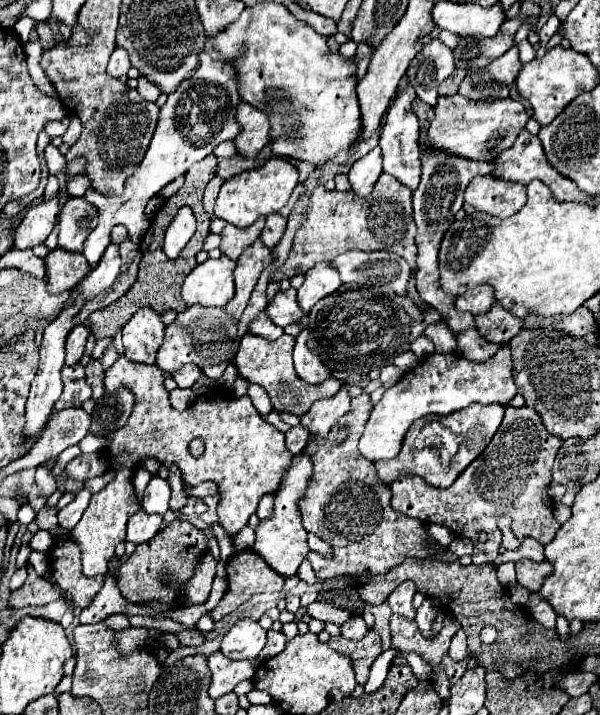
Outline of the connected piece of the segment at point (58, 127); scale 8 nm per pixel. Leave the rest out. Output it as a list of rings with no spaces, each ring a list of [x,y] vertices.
[[[64,117],[62,121],[48,121],[48,123],[44,125],[44,131],[46,131],[50,137],[62,137],[66,127],[68,127],[68,117]]]

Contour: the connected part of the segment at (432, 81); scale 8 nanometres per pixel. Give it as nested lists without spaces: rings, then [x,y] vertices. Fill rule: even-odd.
[[[432,39],[430,43],[426,43],[422,47],[422,51],[412,59],[410,63],[410,85],[416,89],[416,95],[426,101],[428,105],[436,105],[436,99],[438,99],[438,87],[440,83],[450,77],[456,69],[456,63],[454,63],[454,51],[450,47],[446,47],[440,39]]]

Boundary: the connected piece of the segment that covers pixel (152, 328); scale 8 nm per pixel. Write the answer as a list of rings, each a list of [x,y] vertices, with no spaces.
[[[148,307],[138,309],[122,329],[124,355],[136,363],[154,363],[156,351],[164,343],[164,331],[160,313]]]

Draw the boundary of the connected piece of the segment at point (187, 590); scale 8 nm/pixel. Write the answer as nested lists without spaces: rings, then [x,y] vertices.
[[[204,555],[200,559],[200,567],[196,569],[194,577],[184,587],[180,587],[184,597],[188,597],[188,605],[198,605],[208,599],[214,571],[216,571],[216,559],[212,555]]]

